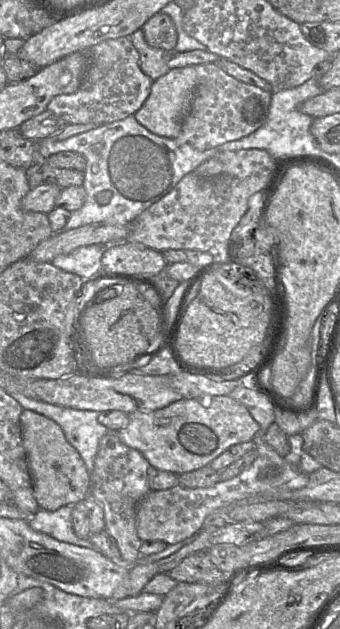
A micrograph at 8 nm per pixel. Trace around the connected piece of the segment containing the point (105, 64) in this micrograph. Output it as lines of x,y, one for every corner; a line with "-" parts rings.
129,37
105,40
90,47
85,51
85,55
89,60
89,68
79,89
73,94
62,94
53,97
47,109
67,124
108,124
134,115
148,98
153,80
141,70
139,53

